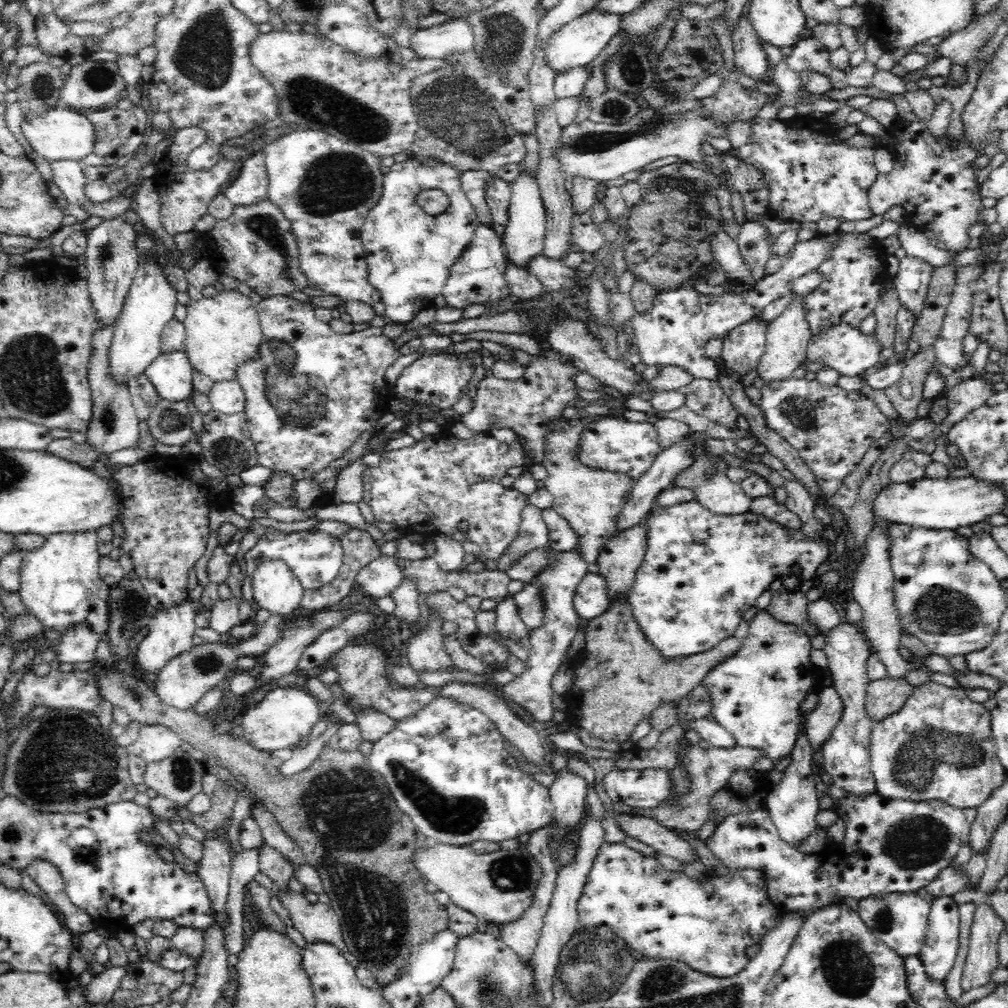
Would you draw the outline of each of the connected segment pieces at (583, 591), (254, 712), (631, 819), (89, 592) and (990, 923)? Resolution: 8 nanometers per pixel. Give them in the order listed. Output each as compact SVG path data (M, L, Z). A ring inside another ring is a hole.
M588 573L582 580L580 584L576 587L576 594L574 594L574 609L578 613L578 630L581 631L581 622L586 619L590 621L596 619L600 616L609 606L610 597L608 597L608 587L606 587L606 581L604 581L604 576L600 573Z
M274 688L264 699L244 714L242 728L243 740L258 751L270 754L279 750L294 751L304 749L303 739L322 719L324 705L316 697L309 696L306 691L294 688ZM302 745L302 746L299 746Z
M609 813L612 817L616 817L617 824L624 831L625 836L631 836L652 846L658 853L672 856L685 864L692 864L696 849L694 845L680 837L677 831L665 828L647 817Z
M58 532L44 537L42 548L26 551L21 564L19 593L27 612L40 620L44 629L56 630L61 635L78 624L87 624L96 634L104 634L109 625L109 586L99 573L98 533Z
M982 903L976 907L969 934L969 950L960 981L963 992L982 986L990 980L994 968L999 964L998 938L1004 926L1006 921L990 905Z

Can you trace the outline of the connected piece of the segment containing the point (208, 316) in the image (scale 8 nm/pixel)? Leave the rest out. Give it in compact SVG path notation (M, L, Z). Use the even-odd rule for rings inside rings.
M218 291L215 296L210 298L202 297L200 300L190 300L185 318L185 351L193 366L194 371L201 372L214 382L236 379L236 368L244 364L246 360L258 356L262 343L261 322L255 309L255 303L250 297L244 296L239 291Z

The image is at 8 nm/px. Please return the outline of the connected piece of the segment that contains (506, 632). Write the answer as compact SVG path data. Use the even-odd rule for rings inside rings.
M508 593L504 600L497 604L496 632L512 642L519 642L519 638L529 636L529 629L518 615L518 607L514 603L514 595Z

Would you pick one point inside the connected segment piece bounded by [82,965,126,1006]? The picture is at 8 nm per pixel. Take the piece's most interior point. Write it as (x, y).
(102, 987)

